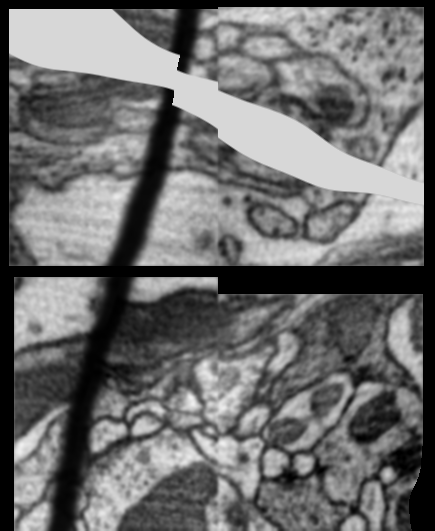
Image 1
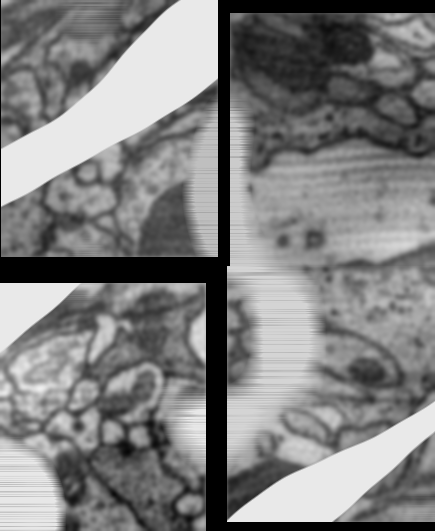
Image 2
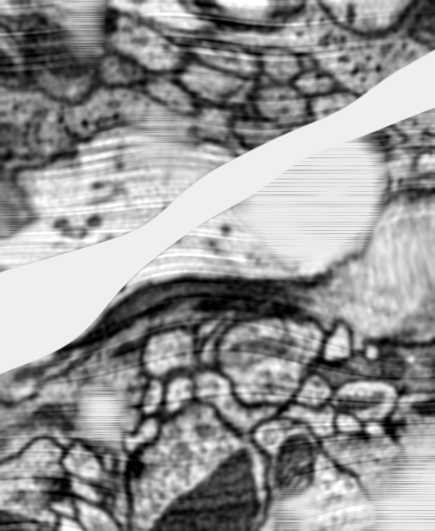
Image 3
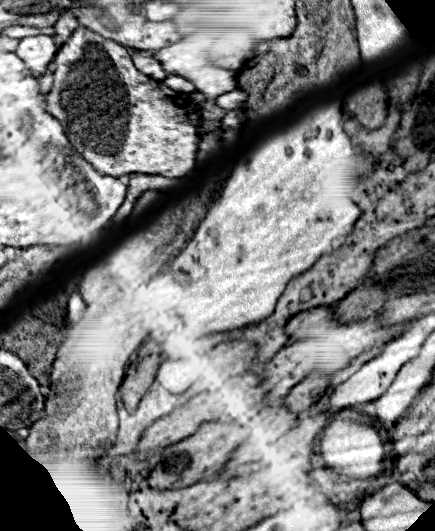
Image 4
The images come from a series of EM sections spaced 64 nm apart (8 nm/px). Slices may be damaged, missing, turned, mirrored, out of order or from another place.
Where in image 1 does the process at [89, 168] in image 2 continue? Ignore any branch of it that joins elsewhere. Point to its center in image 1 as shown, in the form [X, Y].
[156, 508]

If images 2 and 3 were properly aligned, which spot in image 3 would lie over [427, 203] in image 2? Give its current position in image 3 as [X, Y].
[222, 229]

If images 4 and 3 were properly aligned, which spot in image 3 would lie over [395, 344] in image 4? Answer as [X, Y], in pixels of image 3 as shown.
[130, 19]

